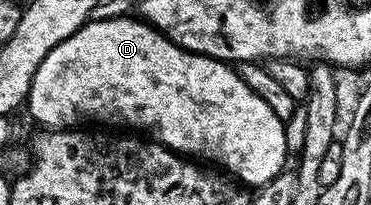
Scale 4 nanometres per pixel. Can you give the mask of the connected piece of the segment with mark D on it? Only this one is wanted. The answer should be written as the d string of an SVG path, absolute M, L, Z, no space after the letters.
M140 17L129 18L90 18L89 22L84 23L74 35L67 37L67 41L55 45L55 49L51 49L51 53L47 53L47 57L43 57L43 65L39 65L39 69L35 73L27 100L30 117L35 122L41 123L37 125L45 129L77 129L84 124L81 123L84 119L90 119L93 123L114 123L117 127L134 127L137 130L134 132L144 133L146 136L152 137L156 142L162 143L170 151L176 151L182 157L192 157L194 160L204 161L206 164L218 163L222 167L222 169L220 168L222 172L230 171L230 173L225 173L232 176L238 184L249 189L260 189L277 175L280 175L286 166L285 158L287 158L285 125L283 120L275 117L275 113L271 113L271 105L267 105L267 101L263 101L263 97L259 97L259 93L251 93L251 89L247 89L247 85L238 77L236 70L226 60L212 59L206 55L183 49L172 43L161 31L156 31L144 19Z

